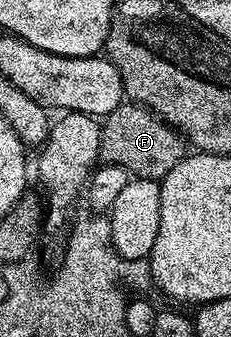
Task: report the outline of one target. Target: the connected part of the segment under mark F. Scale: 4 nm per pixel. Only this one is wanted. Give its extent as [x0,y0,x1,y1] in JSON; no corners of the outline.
[101,102,187,181]

